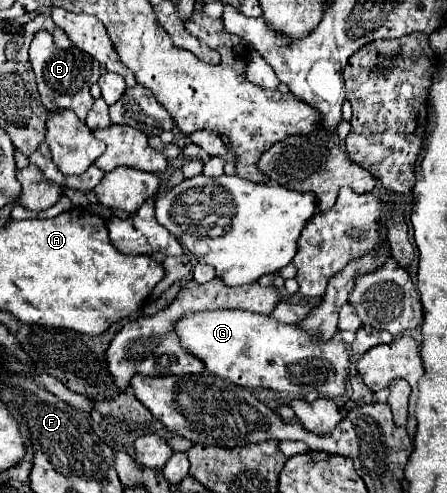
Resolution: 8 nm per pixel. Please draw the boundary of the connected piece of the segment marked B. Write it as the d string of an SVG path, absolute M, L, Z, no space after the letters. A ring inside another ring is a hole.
M49 31L35 33L31 47L29 47L29 63L35 73L35 81L37 81L37 89L39 89L43 107L51 113L59 111L59 109L71 109L77 113L77 117L81 121L85 121L85 115L93 103L89 87L93 83L97 83L97 79L101 75L99 63L77 47L69 47L69 49L55 47L53 35Z

